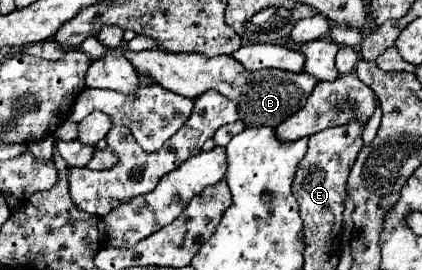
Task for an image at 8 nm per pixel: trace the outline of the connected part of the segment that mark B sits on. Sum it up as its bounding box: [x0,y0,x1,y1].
[122,48,316,128]

